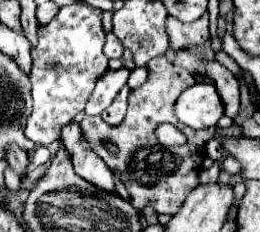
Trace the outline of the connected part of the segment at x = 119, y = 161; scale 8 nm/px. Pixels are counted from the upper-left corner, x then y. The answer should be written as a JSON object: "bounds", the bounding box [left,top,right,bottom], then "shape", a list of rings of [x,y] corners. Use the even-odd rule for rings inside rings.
{"bounds":[79,56,215,214],"shape":[[[157,56],[157,58],[149,60],[145,64],[145,68],[149,72],[147,82],[143,86],[131,90],[127,116],[119,126],[105,124],[101,120],[101,116],[85,116],[79,122],[79,126],[81,126],[85,140],[95,150],[95,154],[125,184],[125,188],[129,190],[129,196],[133,200],[133,206],[137,210],[143,210],[147,204],[151,204],[153,210],[159,214],[177,214],[177,210],[181,208],[187,194],[199,186],[199,172],[201,172],[201,164],[205,160],[205,146],[203,144],[207,144],[215,136],[215,128],[209,128],[209,130],[185,128],[173,116],[173,104],[175,104],[179,92],[195,84],[195,78],[189,70],[171,64],[165,56]],[[163,122],[169,122],[175,128],[179,128],[185,134],[187,144],[177,146],[177,148],[151,150],[153,146],[159,146],[159,142],[155,138],[155,128]],[[101,140],[109,140],[109,142],[117,144],[119,152],[109,154],[101,146]]]}

